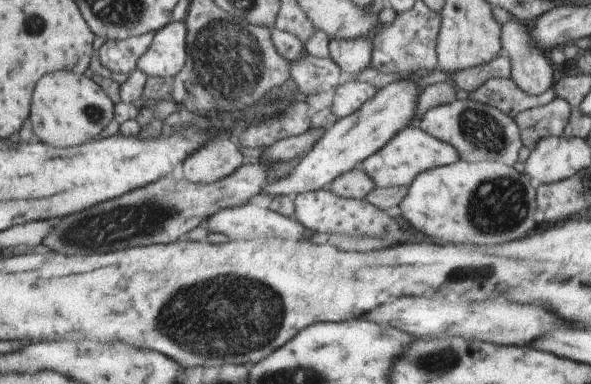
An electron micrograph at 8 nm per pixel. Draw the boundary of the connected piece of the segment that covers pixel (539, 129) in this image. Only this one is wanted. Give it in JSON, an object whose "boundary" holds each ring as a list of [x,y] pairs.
{"boundary":[[[555,96],[548,104],[520,112],[516,122],[525,146],[532,150],[540,139],[562,135],[572,109],[569,102]]]}

